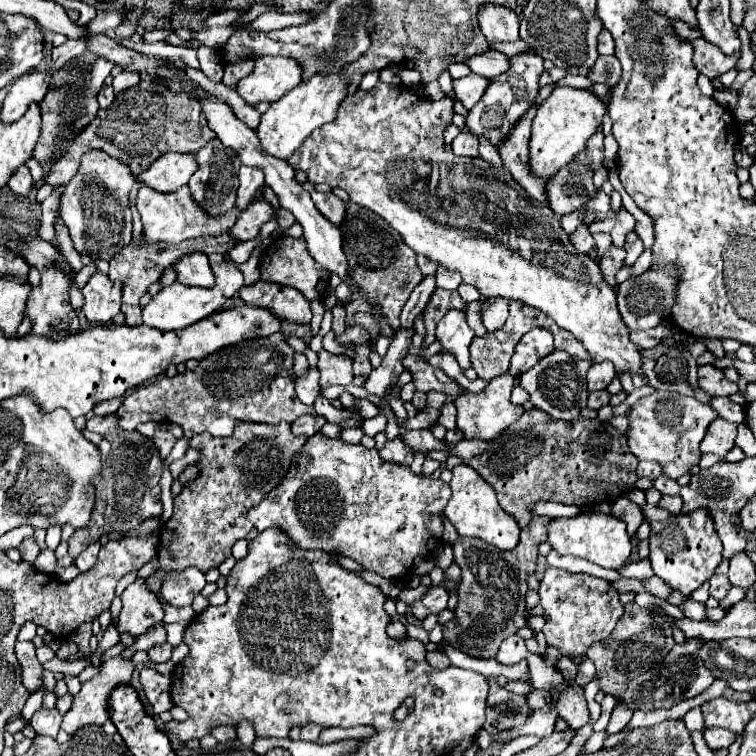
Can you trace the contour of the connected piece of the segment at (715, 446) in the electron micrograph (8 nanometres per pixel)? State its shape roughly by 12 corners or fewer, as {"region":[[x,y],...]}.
{"region":[[724,418],[708,426],[700,450],[724,456],[734,448],[736,426]]}

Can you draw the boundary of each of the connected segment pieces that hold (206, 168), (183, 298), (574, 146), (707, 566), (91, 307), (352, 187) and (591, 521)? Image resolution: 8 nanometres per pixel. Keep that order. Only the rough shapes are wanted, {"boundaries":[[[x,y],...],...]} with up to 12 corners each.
{"boundaries":[[[218,138],[188,182],[208,216],[232,210],[240,160]],[[212,264],[216,284],[162,288],[142,310],[144,324],[182,330],[236,296],[244,276]],[[556,86],[532,122],[532,172],[554,176],[602,126],[592,90]],[[646,504],[654,574],[682,594],[722,560],[710,510]],[[96,272],[82,288],[88,322],[110,324],[120,284]],[[378,82],[288,162],[482,298],[646,376],[600,264],[448,96]],[[614,516],[554,518],[548,542],[602,568],[626,564],[632,544]]]}

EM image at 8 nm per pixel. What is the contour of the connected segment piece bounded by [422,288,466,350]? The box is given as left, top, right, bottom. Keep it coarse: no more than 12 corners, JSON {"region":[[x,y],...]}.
{"region":[[436,288],[424,308],[426,350],[448,308],[464,308],[456,290]]}

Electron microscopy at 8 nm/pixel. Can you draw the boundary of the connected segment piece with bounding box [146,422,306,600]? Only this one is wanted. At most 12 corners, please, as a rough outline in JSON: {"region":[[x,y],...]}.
{"region":[[288,422],[196,434],[200,474],[160,530],[168,572],[206,572],[302,450]]}

